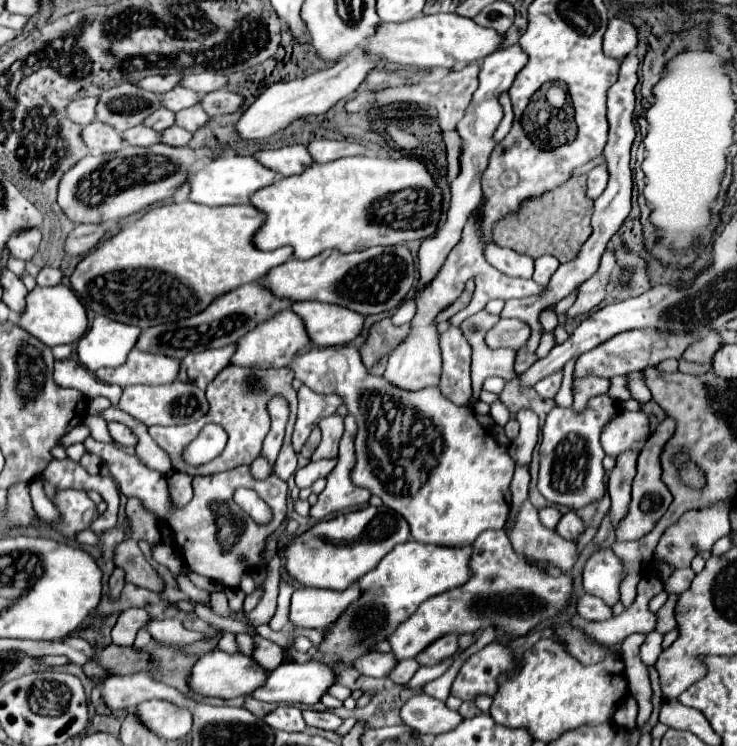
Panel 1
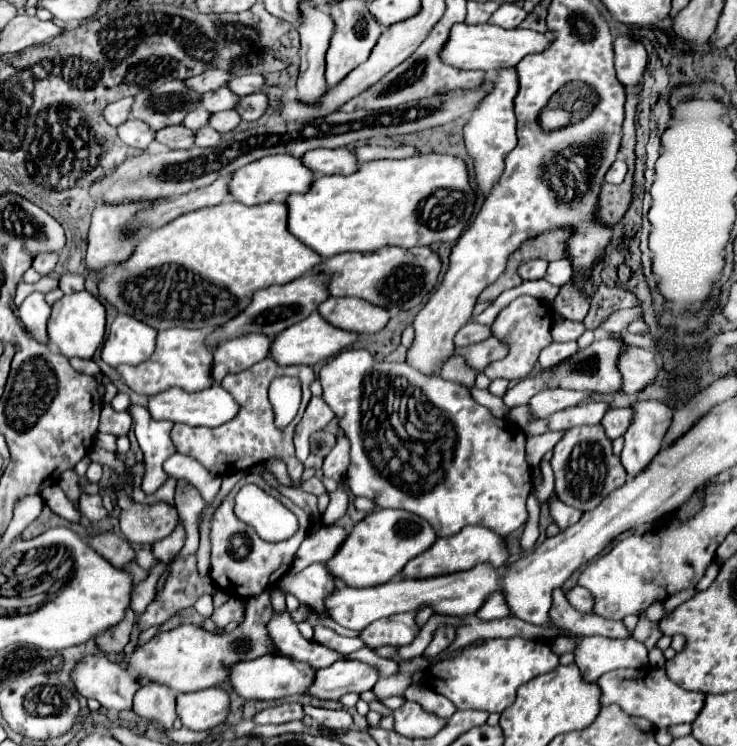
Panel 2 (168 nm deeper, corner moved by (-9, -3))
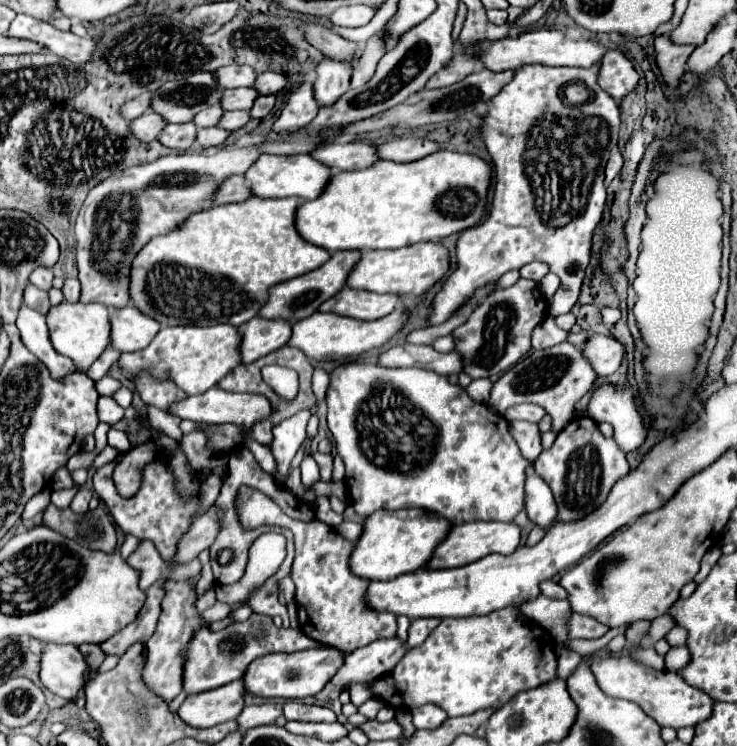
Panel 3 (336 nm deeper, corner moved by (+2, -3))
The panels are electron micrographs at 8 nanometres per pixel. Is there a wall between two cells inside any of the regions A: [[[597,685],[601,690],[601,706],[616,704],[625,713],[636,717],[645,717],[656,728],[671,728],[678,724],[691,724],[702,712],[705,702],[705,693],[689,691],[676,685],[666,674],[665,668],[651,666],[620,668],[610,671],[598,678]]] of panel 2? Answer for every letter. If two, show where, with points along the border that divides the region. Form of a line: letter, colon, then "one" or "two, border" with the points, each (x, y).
A: one

